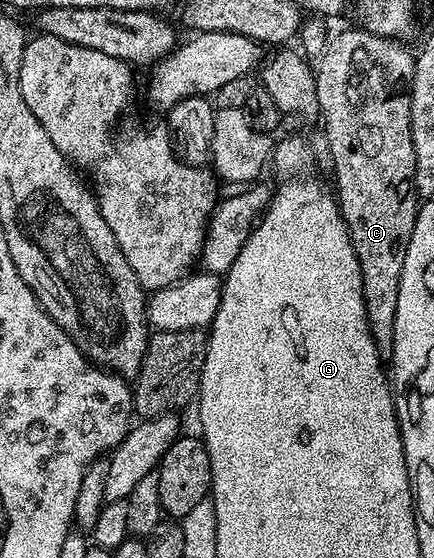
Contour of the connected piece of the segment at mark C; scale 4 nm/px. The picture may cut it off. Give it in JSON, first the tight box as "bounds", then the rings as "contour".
{"bounds":[313,29,417,357],"contour":[[[356,29],[356,31],[343,31],[340,35],[330,36],[329,42],[324,46],[321,54],[318,56],[317,62],[314,64],[313,70],[315,72],[315,84],[317,85],[317,101],[319,102],[319,113],[321,116],[321,124],[323,123],[323,131],[327,134],[327,143],[331,146],[331,163],[335,166],[335,187],[333,183],[333,191],[337,196],[337,202],[339,204],[339,214],[343,216],[343,223],[347,227],[347,232],[351,238],[351,244],[353,249],[357,253],[357,261],[359,262],[359,268],[361,269],[361,281],[363,282],[363,300],[365,301],[365,313],[367,314],[367,320],[369,321],[369,329],[371,335],[375,339],[375,344],[379,350],[379,354],[384,357],[390,357],[393,353],[393,321],[397,321],[397,289],[401,289],[401,269],[405,269],[405,249],[409,249],[409,237],[413,237],[413,225],[415,224],[415,217],[417,214],[417,192],[415,190],[415,150],[413,149],[413,133],[411,132],[411,82],[415,76],[415,61],[416,56],[410,55],[409,52],[403,48],[404,44],[397,39],[386,39],[380,35],[374,35],[371,31],[364,31],[362,29]]]}

